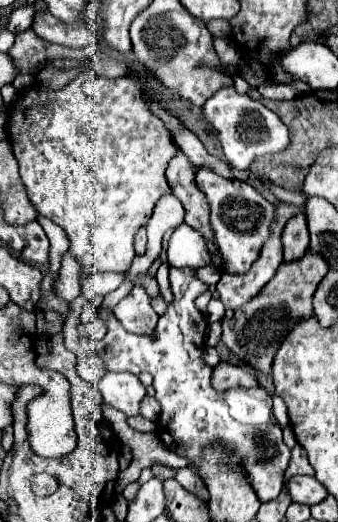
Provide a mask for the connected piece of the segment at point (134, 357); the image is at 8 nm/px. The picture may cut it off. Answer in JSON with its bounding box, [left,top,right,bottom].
[88,267,290,501]

